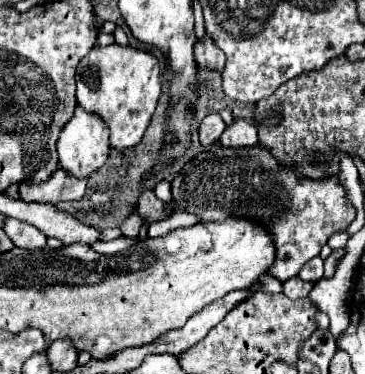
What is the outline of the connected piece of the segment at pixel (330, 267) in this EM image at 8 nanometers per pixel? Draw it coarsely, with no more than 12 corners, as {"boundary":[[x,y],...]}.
{"boundary":[[336,249],[324,261],[324,279],[330,279],[336,271],[338,259],[344,249]]}

